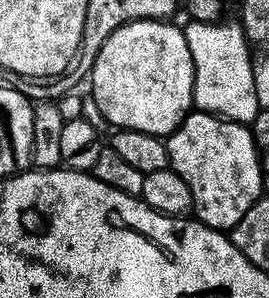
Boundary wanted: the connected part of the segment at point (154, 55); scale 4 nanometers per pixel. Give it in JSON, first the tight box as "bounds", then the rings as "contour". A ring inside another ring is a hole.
{"bounds":[90,20,193,136],"contour":[[[145,20],[142,22],[127,22],[124,26],[119,26],[112,35],[106,40],[106,44],[102,44],[102,48],[98,52],[96,62],[92,65],[90,71],[90,83],[92,82],[92,90],[90,97],[96,101],[98,108],[102,108],[102,116],[106,116],[109,127],[119,128],[122,130],[137,130],[138,132],[150,132],[151,134],[159,134],[167,136],[173,130],[180,127],[181,122],[188,117],[193,109],[192,101],[192,57],[190,56],[190,48],[186,44],[186,36],[183,29],[178,25],[171,26],[173,23],[168,20]]]}

